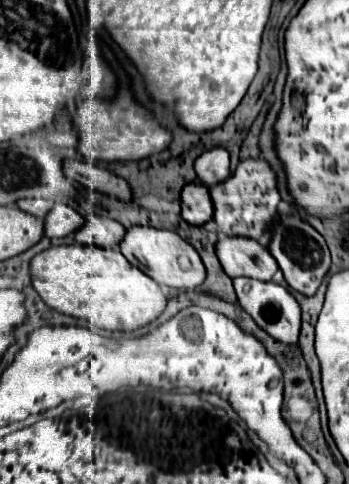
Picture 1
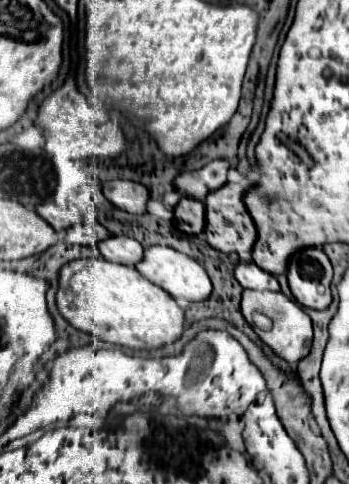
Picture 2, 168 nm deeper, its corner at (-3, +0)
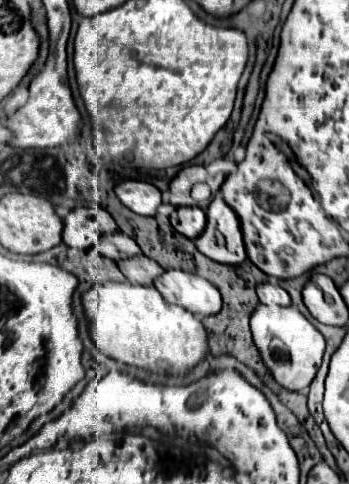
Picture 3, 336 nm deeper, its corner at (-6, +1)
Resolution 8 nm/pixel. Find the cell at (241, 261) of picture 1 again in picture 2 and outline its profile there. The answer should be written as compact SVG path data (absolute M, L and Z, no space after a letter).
M239 263L235 269L237 281L245 289L257 289L257 291L279 291L279 283L273 275L265 273L253 263Z

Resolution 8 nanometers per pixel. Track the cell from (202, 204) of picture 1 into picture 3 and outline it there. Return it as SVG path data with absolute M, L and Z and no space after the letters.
M178 206L170 214L170 222L172 222L176 232L194 240L206 228L206 212L198 206Z

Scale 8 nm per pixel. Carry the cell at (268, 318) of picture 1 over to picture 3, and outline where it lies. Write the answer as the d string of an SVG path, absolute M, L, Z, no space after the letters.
M258 304L250 316L250 330L254 344L262 352L264 364L270 368L276 382L288 390L306 392L324 354L324 336L298 312L298 308L274 308Z

